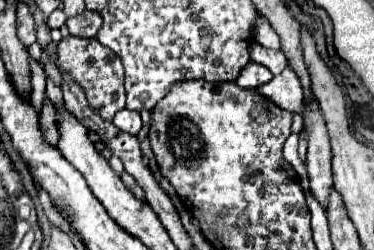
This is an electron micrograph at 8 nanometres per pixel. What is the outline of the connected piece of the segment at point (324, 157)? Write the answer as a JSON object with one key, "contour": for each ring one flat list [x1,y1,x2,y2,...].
{"contour":[[318,103,304,105,304,129,308,131,308,175,310,175,310,189,314,199,328,209,328,195,332,189,332,151,330,139,326,131,324,117,318,109]]}

